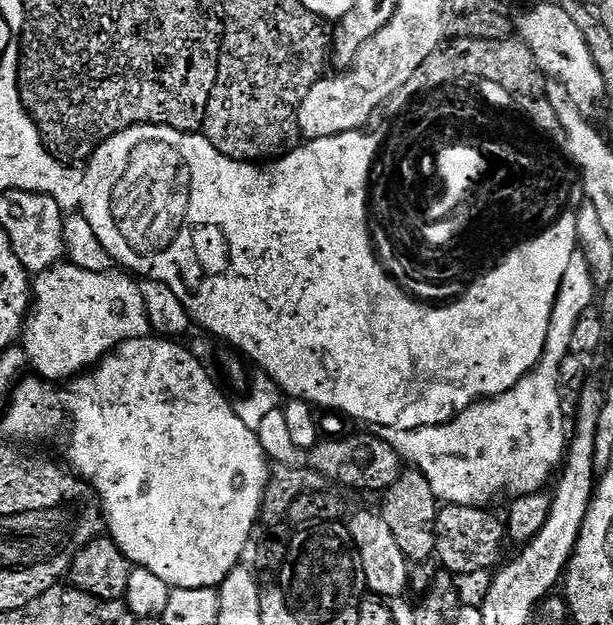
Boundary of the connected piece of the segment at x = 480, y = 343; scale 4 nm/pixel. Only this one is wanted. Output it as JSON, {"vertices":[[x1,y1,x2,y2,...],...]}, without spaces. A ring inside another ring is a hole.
{"vertices":[[488,82,450,84,414,101,402,114,397,115,383,128,372,132,352,130,346,134,320,138,314,142,306,141,291,151,286,158,278,158,268,164,237,162,233,158,223,156,223,152,219,152,215,148,215,144,211,144,211,140,207,140,204,133,201,132,186,132,170,126,132,126,101,143,92,158,88,159,89,175,86,173,83,178,83,213,87,224,91,224,99,244,103,244,103,248,107,248,107,252,113,257,114,263,118,267,132,272,141,280,165,282,167,288,171,288,175,296,182,302,183,308,186,309,190,319,196,325,198,322,203,329,210,330,215,337,222,338,223,341,230,342,233,346,238,346,242,350,240,353,246,359,253,358,255,365,262,366,289,393,287,395,290,399,301,399,314,407,320,408,322,406,325,410,338,410,339,413,346,414,347,417,354,418,357,422,370,422,374,428,418,430,424,426,441,426,445,422,453,421,458,414,462,414,464,410,475,405,476,402,506,394,508,390,515,388,515,384,519,384,519,380,523,380,541,363,548,328,551,324,552,310,555,308,556,298,559,296,560,284,563,283,563,276,566,275,571,256,578,253,579,250,577,215,572,209,569,211,569,205,573,202,573,182,575,186,574,175,573,178,569,175,570,163,560,153,557,155,549,147,551,145,550,139,543,136,524,113,522,113,523,115,516,114,511,107,504,106,501,102,492,102,492,93,494,94,494,91],[461,198,465,198,465,226,461,226,461,222,449,222,449,218,445,218,445,214,449,214,449,210,457,210,457,206,449,206,449,202,461,202],[497,257,506,258,494,270,489,270],[337,318,339,321,345,322,345,326,337,326]]}

